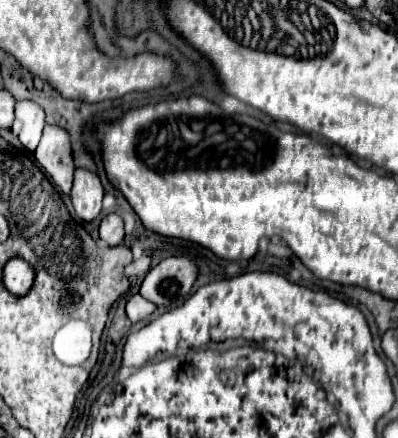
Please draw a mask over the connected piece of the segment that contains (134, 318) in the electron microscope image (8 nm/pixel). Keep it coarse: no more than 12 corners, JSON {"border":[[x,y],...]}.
{"border":[[140,295],[126,303],[126,315],[132,323],[150,317],[156,305]]}

